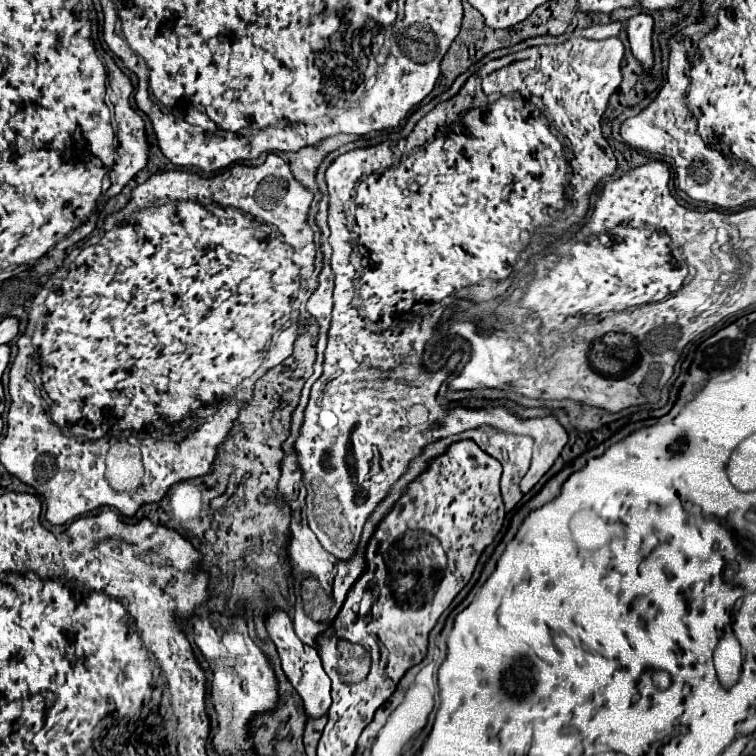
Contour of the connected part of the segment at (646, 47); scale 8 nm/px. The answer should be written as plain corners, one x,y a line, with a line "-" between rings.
646,12
632,16
626,22
626,32
628,32
632,54
648,70
652,66
652,38
650,38
652,36
652,16

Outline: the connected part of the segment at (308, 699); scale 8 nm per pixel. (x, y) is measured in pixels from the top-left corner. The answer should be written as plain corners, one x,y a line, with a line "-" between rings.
274,608
272,612
268,612
264,616
264,622
266,622
266,630
268,630
270,640
276,644
276,650
280,654
284,674
288,676
290,684
294,686
294,690
300,694
300,698
304,702
306,716
312,718
312,720
326,716
328,710
330,710
330,704
332,704
330,678
322,668
322,660
320,660
316,648
312,648
312,646
298,640
296,632
294,632
294,626
292,626
292,620
290,620
290,616
288,616
288,612
284,608

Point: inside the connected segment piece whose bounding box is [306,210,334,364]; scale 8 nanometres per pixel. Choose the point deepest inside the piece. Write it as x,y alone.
320,304

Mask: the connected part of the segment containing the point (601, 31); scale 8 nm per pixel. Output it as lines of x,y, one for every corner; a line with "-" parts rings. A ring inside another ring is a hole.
618,20
610,22
610,24
596,24
590,28
582,28
582,30
574,30
572,36
586,36
586,38
596,38
596,40
604,40
610,36
616,36
620,32
622,24

